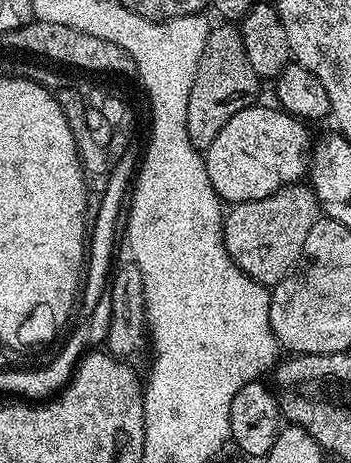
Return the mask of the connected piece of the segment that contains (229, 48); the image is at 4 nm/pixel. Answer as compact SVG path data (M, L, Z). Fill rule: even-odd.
M236 25L213 26L206 37L202 57L198 57L198 69L194 73L194 85L186 101L186 129L190 145L201 153L214 145L214 137L242 109L257 102L256 94L260 91L262 80L254 73L250 60L246 58L246 45L242 45L240 28Z

